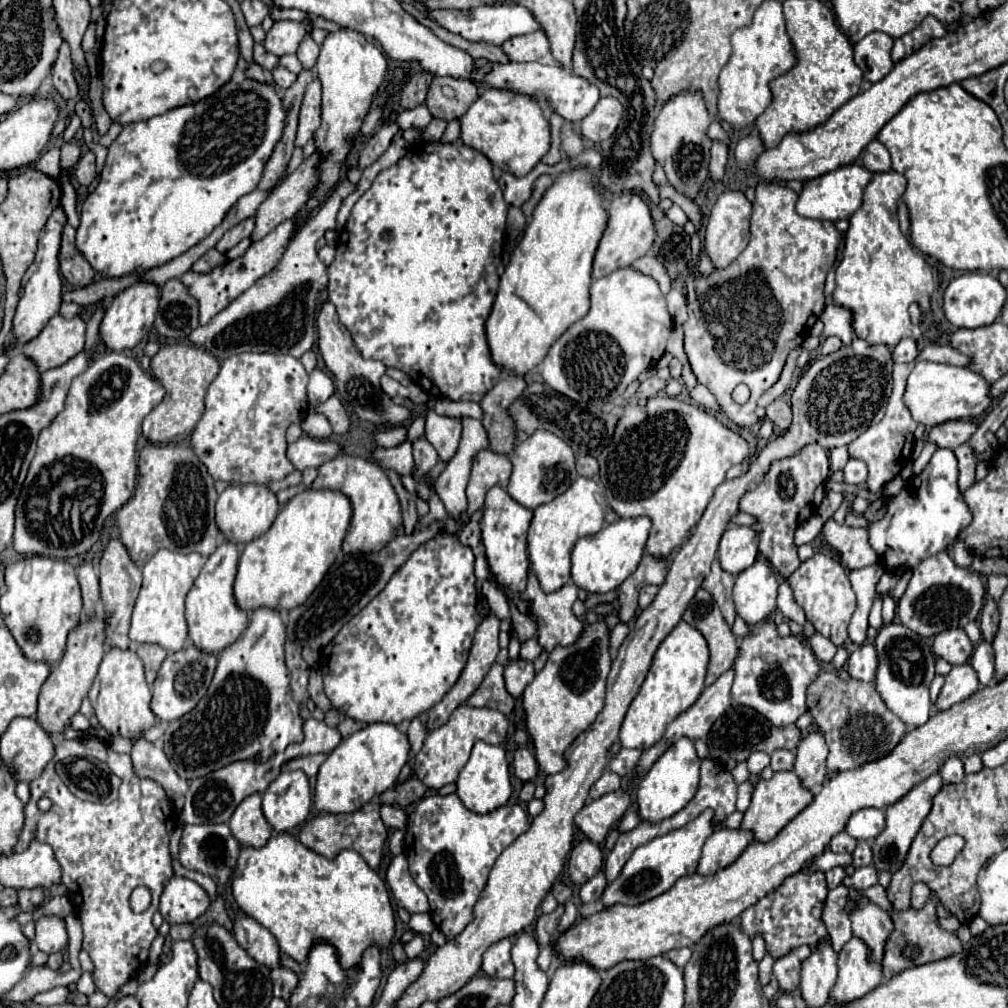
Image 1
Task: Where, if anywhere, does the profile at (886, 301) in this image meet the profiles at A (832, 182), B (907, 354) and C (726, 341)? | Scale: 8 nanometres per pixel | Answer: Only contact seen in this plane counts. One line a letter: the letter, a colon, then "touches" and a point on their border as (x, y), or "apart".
A: touches (863, 198)
B: touches (904, 337)
C: touches (840, 249)

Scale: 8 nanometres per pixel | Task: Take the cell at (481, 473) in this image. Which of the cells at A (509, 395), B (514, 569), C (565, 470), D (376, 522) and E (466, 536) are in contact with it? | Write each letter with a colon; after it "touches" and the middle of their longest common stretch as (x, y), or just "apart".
A: touches (498, 451)
B: touches (489, 489)
C: touches (511, 470)
D: apart
E: touches (470, 516)

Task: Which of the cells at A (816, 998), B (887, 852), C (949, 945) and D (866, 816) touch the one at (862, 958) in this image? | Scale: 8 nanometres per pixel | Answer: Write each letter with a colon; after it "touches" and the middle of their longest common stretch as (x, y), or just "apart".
A: touches (836, 976)
B: apart
C: touches (881, 970)
D: apart

